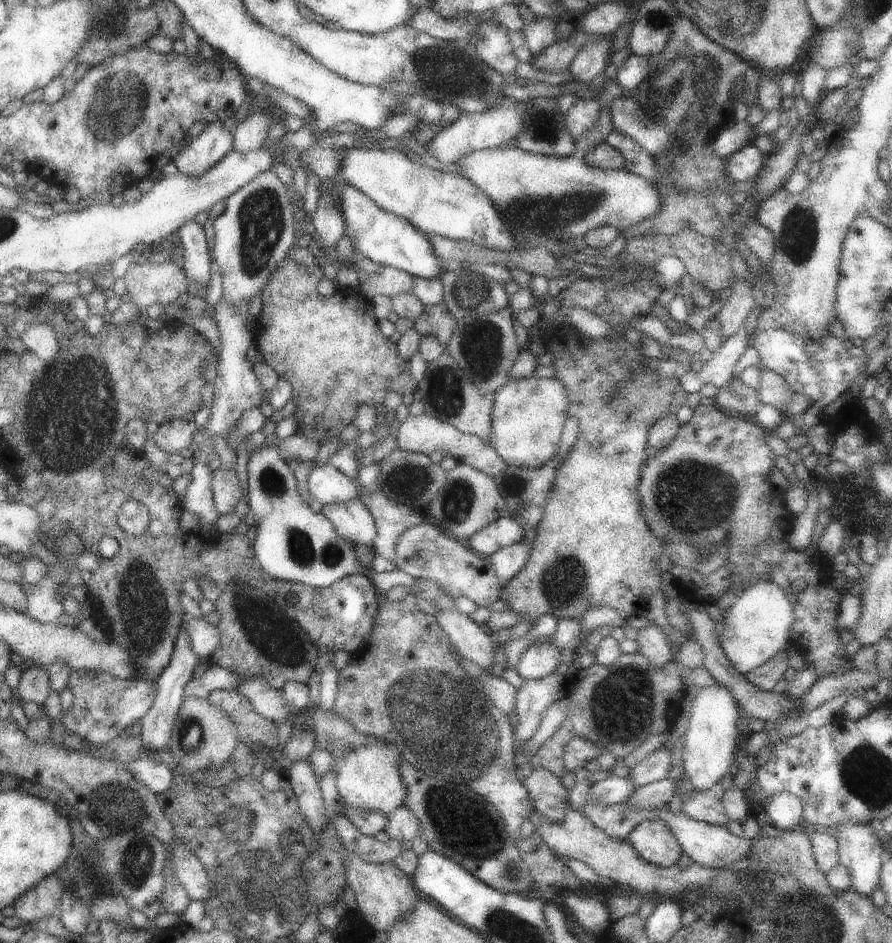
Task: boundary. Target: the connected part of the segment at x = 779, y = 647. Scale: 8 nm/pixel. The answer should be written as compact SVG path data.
M760 580L754 586L746 585L738 592L736 601L730 608L724 610L724 630L720 634L719 646L722 648L727 660L744 676L748 672L764 666L770 658L774 658L778 652L785 651L791 640L790 634L793 628L793 621L796 619L796 609L794 599L788 598L785 592L769 580Z

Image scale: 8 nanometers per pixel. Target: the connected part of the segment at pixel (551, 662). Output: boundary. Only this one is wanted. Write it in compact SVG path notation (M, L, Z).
M542 639L517 658L516 674L525 680L540 680L555 673L561 652L552 641Z

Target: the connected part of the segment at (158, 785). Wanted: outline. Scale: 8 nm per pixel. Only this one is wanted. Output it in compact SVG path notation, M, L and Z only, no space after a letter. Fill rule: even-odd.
M152 758L132 760L126 768L155 794L168 790L175 773L175 769L168 768L166 764L156 762Z

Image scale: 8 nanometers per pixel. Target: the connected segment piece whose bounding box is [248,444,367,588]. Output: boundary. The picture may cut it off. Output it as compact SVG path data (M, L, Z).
M263 444L254 450L248 462L248 502L251 509L250 519L258 530L252 547L260 568L270 578L308 584L315 588L326 588L346 576L367 572L364 564L361 565L360 554L356 554L360 546L336 534L338 530L322 514L322 510L312 510L312 501L312 498L304 498L304 494L300 494L295 472L279 456L276 445Z

